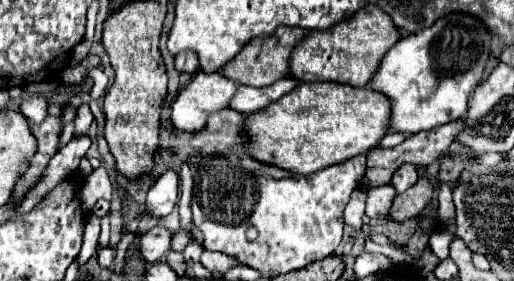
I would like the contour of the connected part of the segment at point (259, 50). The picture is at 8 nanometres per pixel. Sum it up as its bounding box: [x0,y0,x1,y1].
[221,27,305,87]

